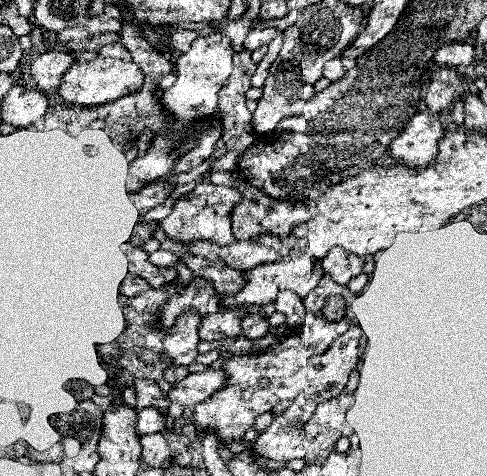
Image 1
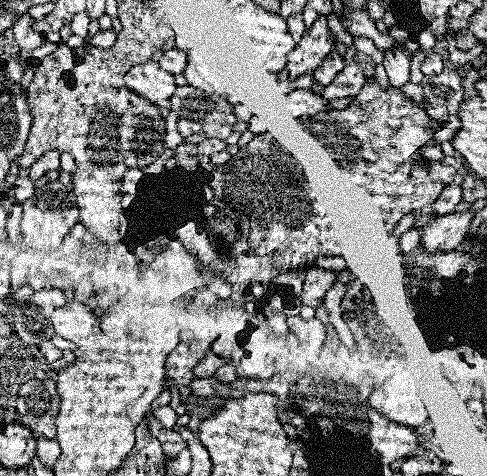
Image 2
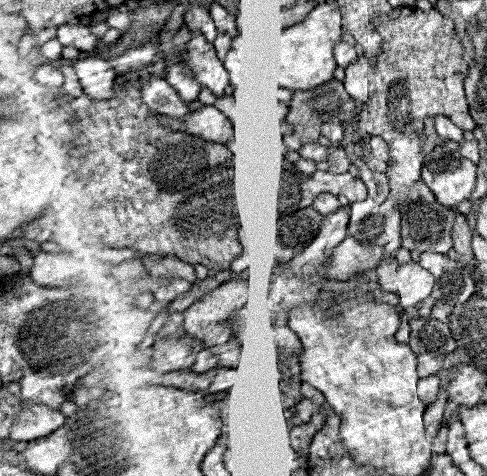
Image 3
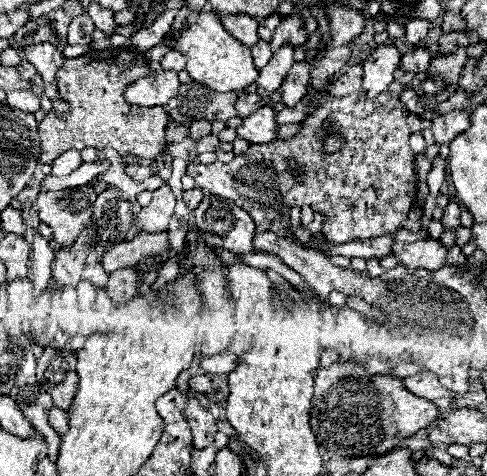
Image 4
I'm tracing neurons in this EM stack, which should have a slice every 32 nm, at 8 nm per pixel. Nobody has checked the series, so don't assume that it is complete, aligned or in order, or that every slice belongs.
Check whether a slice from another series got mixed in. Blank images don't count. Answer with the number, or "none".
1

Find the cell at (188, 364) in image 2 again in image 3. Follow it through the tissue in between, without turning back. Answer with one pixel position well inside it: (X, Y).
(297, 285)

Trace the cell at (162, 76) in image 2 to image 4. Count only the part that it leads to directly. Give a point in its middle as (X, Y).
(150, 92)

